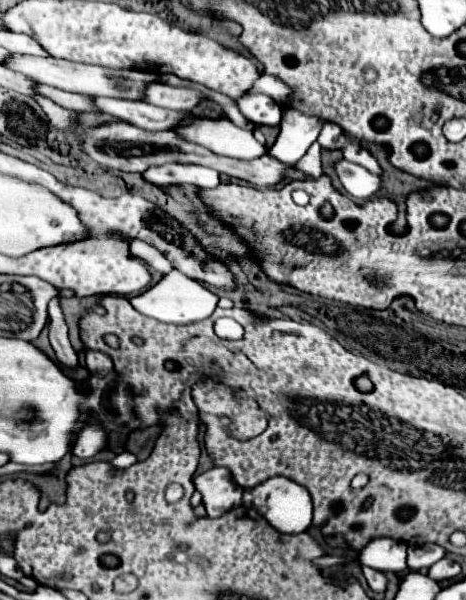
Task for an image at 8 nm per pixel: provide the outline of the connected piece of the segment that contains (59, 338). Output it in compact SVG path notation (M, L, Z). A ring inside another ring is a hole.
M59 296L49 302L49 342L57 354L57 360L67 366L77 366L77 354L69 342L65 316L59 304Z

